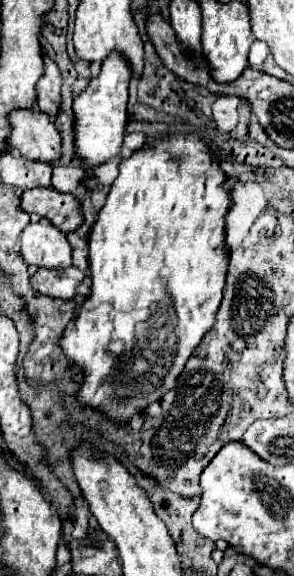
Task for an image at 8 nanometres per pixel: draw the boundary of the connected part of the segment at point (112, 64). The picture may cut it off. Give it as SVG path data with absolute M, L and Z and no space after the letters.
M111 53L101 63L101 71L89 85L75 97L75 149L77 155L87 163L89 169L113 159L119 155L125 127L129 123L127 117L127 89L133 73L129 71L129 63L121 57L121 53Z

